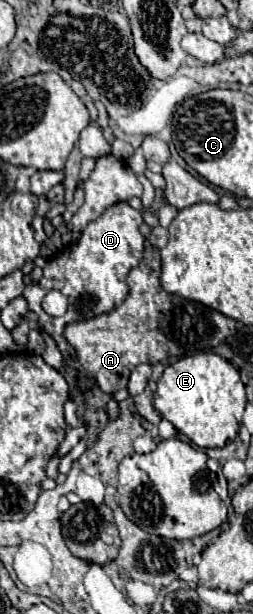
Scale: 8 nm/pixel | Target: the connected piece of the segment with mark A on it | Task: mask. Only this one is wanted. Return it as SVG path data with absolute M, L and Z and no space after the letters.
M147 246L143 260L127 276L129 294L123 304L111 312L93 316L91 320L71 322L63 332L67 344L73 346L79 370L85 370L107 394L125 388L135 366L143 362L165 362L169 358L171 346L179 348L179 356L207 352L235 332L235 320L223 316L221 312L181 296L175 296L173 300L173 294L167 294L161 288L159 274L159 250L155 246Z

